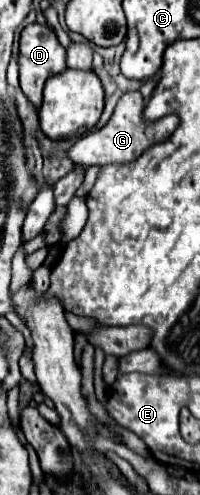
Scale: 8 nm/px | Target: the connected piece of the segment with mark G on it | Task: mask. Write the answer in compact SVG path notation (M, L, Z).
M127 92L121 96L119 104L115 106L115 112L111 116L111 120L107 122L107 126L103 126L101 130L89 132L87 136L79 138L73 148L69 150L69 158L79 164L79 166L105 166L105 164L127 164L133 162L135 158L139 158L145 148L153 146L155 142L167 140L173 130L177 128L179 120L177 114L171 116L163 116L161 120L155 122L145 122L143 120L143 108L145 108L145 100L139 92Z

